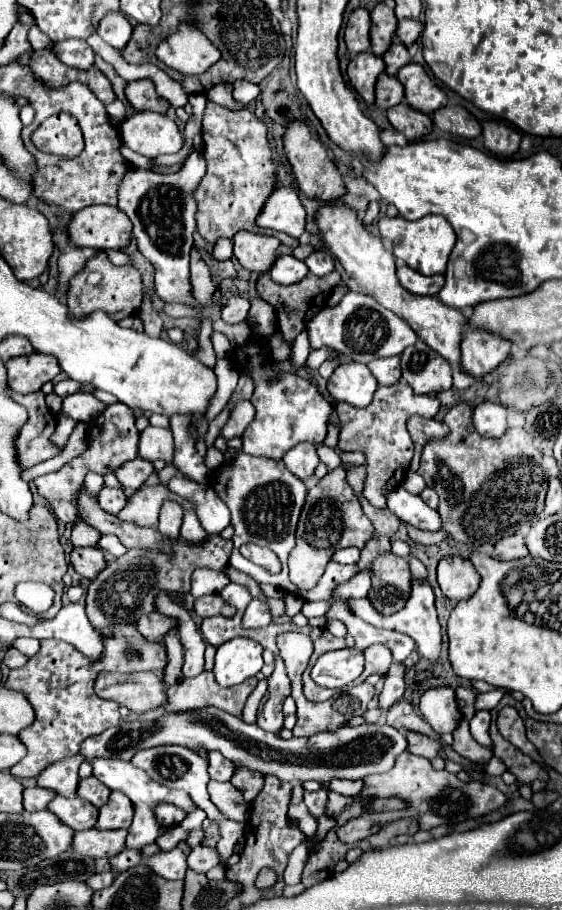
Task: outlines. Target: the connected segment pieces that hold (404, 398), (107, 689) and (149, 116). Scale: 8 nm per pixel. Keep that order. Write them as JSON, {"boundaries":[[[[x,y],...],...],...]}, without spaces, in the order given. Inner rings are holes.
{"boundaries":[[[[400,380],[392,386],[378,386],[374,392],[374,400],[366,408],[354,408],[346,402],[336,404],[340,418],[340,442],[338,448],[344,452],[364,452],[366,456],[366,480],[364,480],[364,496],[374,506],[384,510],[388,494],[404,484],[408,474],[410,460],[414,456],[414,444],[408,434],[408,420],[412,416],[434,418],[440,410],[440,402],[436,396],[416,396],[406,380]],[[406,466],[406,472],[396,472]]],[[[102,672],[102,676],[96,680],[96,694],[104,700],[114,700],[120,706],[126,706],[136,714],[144,714],[168,702],[162,688],[162,678],[158,678],[154,672]]],[[[134,112],[120,124],[122,142],[134,152],[156,158],[162,154],[176,154],[184,140],[180,128],[166,114]]]]}

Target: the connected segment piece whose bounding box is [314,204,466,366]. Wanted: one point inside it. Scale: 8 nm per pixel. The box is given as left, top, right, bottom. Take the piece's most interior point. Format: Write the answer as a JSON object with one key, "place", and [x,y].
{"place":[371,269]}

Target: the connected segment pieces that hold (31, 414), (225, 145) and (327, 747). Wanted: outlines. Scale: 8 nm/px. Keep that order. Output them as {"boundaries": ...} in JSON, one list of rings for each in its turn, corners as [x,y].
{"boundaries":[[[[8,390],[8,396],[28,410],[26,424],[18,430],[16,436],[16,460],[20,468],[32,468],[48,458],[54,458],[62,452],[60,446],[50,442],[50,436],[56,430],[56,414],[46,406],[42,392],[18,394]]],[[[208,102],[202,122],[202,140],[202,154],[206,158],[208,170],[194,190],[200,236],[208,242],[216,242],[222,236],[232,238],[240,230],[262,232],[256,228],[254,218],[262,210],[262,204],[266,202],[266,196],[270,196],[276,182],[276,166],[272,162],[268,130],[264,122],[246,108],[228,110],[226,106]]],[[[202,708],[198,712],[184,712],[184,714],[166,714],[162,720],[156,722],[122,722],[122,726],[108,728],[106,732],[98,736],[90,736],[80,744],[80,752],[86,760],[92,758],[118,758],[118,760],[132,760],[132,756],[142,748],[152,748],[160,744],[182,744],[186,748],[196,748],[200,744],[206,746],[206,750],[220,750],[228,760],[234,764],[246,764],[250,770],[258,770],[262,774],[274,774],[284,782],[306,782],[306,780],[318,780],[328,784],[332,778],[348,778],[348,780],[360,780],[368,774],[382,774],[394,768],[394,760],[400,752],[406,750],[406,738],[404,732],[396,732],[388,724],[362,724],[362,726],[340,726],[336,732],[320,732],[314,736],[302,736],[302,738],[280,738],[278,734],[266,732],[258,728],[256,724],[246,724],[244,720],[230,716],[218,708]]]]}

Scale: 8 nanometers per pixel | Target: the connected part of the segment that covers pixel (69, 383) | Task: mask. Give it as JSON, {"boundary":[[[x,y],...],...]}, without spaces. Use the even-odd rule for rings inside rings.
{"boundary":[[[68,378],[68,380],[64,380],[64,382],[58,382],[58,384],[54,386],[54,392],[56,392],[60,398],[66,398],[66,396],[78,392],[78,388],[80,388],[80,382],[74,382],[74,380]]]}

